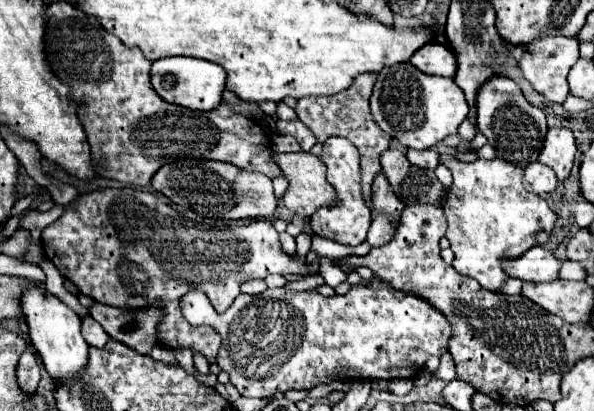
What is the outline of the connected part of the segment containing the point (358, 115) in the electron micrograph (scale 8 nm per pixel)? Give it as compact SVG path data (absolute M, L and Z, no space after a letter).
M361 73L361 75L357 75L353 79L349 89L345 89L345 91L341 91L337 95L329 95L329 97L303 97L295 105L297 119L303 121L315 133L319 143L325 143L329 137L339 135L339 137L349 139L359 149L361 173L363 173L363 201L367 203L369 209L373 209L371 183L373 183L375 175L381 173L379 157L381 157L381 153L391 143L391 135L387 135L385 131L379 129L379 125L373 121L373 115L369 111L369 97L371 97L375 81L377 81L377 73Z

